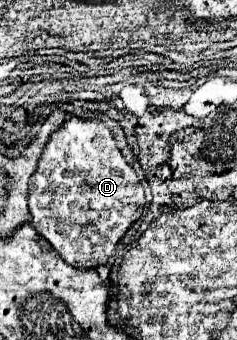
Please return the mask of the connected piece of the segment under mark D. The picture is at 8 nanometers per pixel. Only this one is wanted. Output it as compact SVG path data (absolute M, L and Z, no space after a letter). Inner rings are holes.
M70 114L58 130L54 130L40 154L36 172L30 178L28 204L32 226L46 238L52 248L74 268L96 268L106 264L118 240L142 216L144 188L136 170L124 160L112 130L102 118L78 118Z

